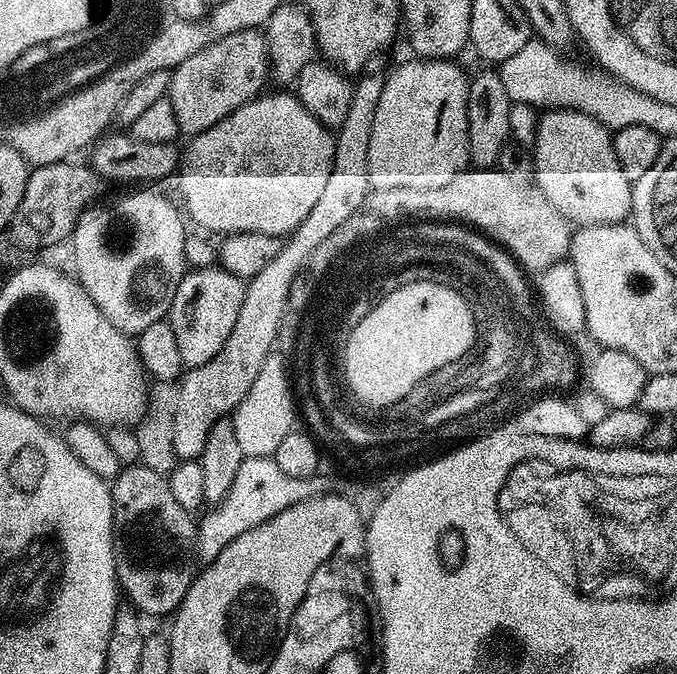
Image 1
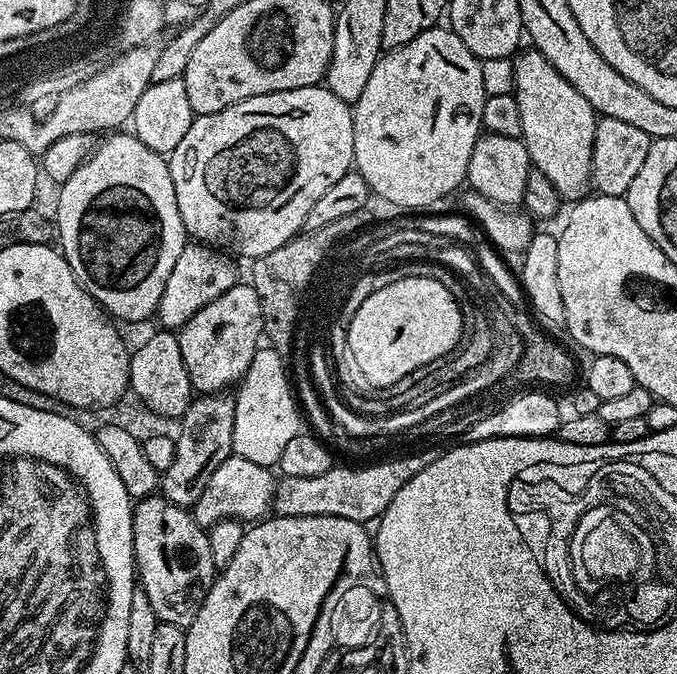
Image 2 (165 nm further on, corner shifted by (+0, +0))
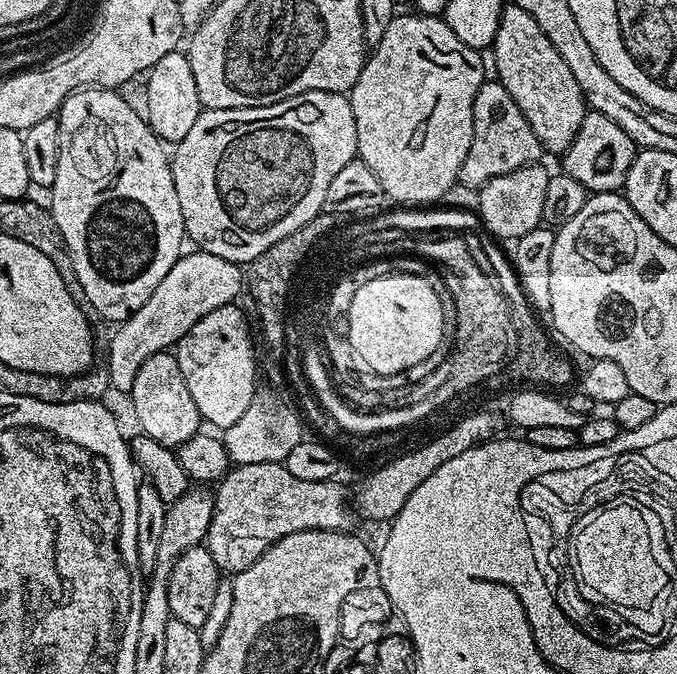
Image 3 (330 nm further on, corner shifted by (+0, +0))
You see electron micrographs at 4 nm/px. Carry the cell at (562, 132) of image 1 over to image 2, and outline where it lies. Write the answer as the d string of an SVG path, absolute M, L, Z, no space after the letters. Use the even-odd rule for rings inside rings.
M521 51L512 65L514 108L520 111L519 135L532 160L532 167L542 170L542 174L546 174L546 178L554 182L554 190L558 190L565 201L582 200L589 195L592 183L592 143L598 114L590 106L590 102L586 102L586 98L582 98L582 94L578 94L578 90L574 90L574 86L570 86L570 82L566 82L566 78L562 78L562 74L554 70L554 66L550 66L550 62L546 62L541 52L527 51Z

